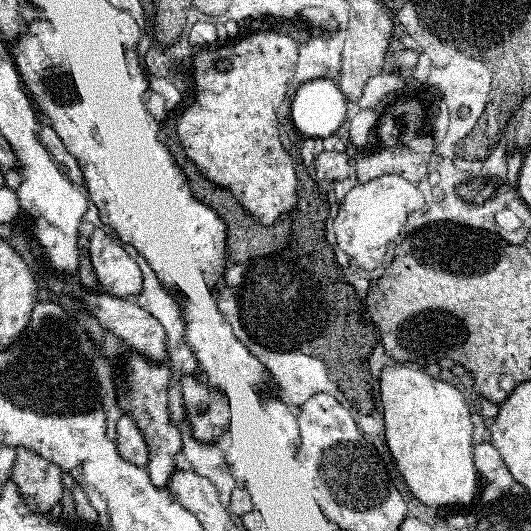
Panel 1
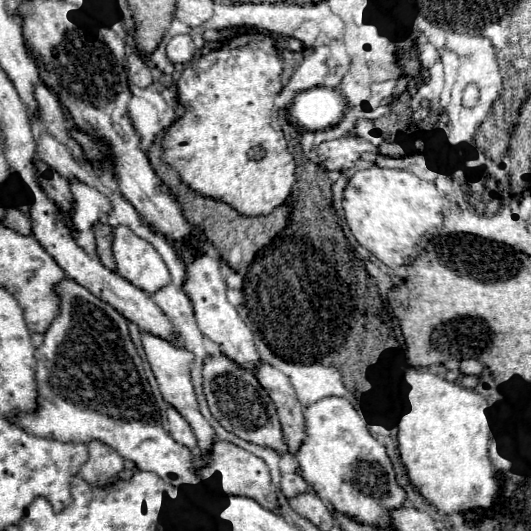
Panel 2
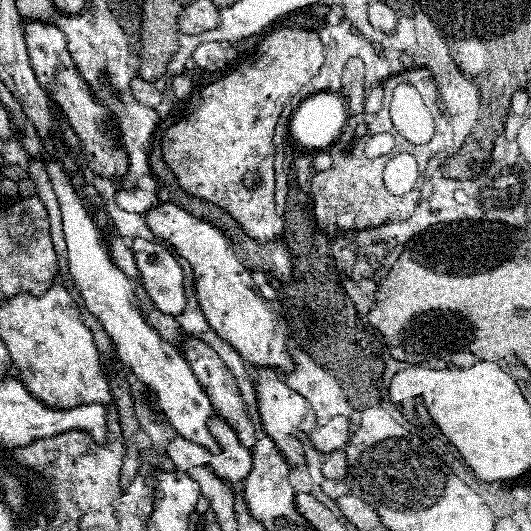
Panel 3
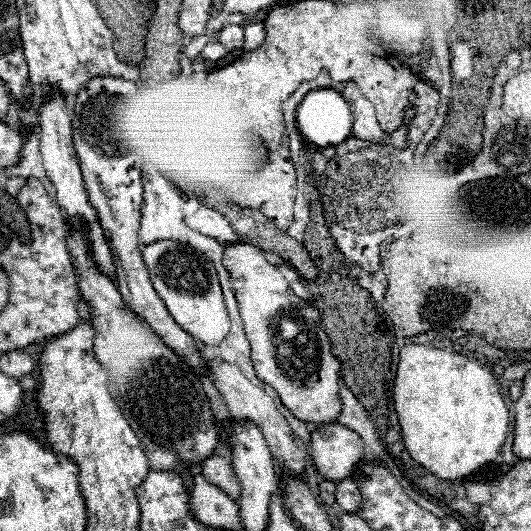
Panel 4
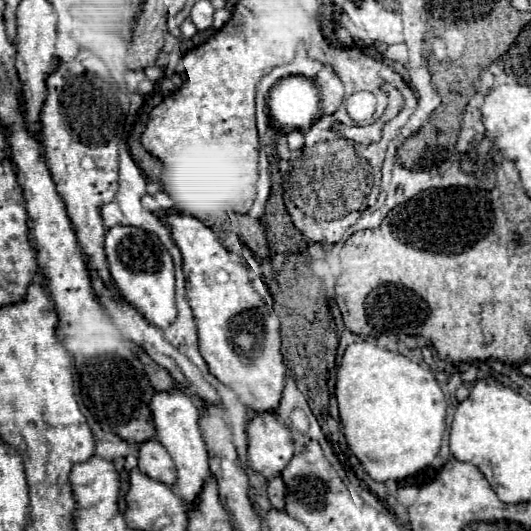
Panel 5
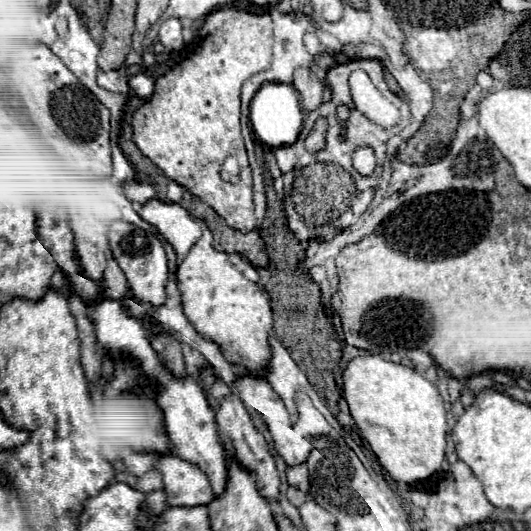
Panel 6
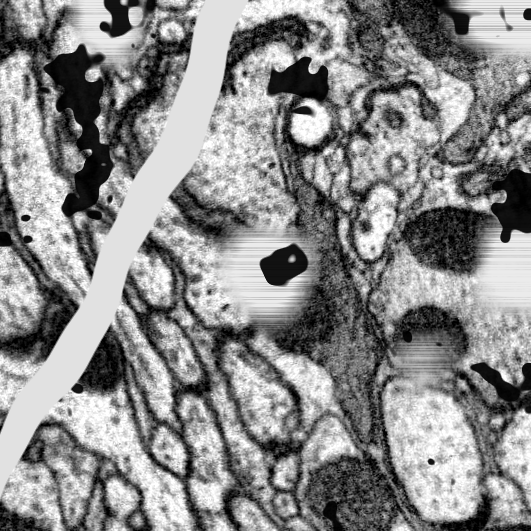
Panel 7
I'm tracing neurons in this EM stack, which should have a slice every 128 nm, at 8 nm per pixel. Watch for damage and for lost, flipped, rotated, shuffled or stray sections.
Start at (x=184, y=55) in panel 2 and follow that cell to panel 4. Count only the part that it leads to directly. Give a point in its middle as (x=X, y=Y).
(x=232, y=37)

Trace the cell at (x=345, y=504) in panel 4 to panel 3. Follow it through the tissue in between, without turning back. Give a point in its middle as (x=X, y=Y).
(x=336, y=465)

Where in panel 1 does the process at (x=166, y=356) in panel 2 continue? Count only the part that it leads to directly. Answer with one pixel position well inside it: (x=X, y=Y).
(x=146, y=389)

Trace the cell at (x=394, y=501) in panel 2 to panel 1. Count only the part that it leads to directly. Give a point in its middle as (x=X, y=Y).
(x=345, y=474)

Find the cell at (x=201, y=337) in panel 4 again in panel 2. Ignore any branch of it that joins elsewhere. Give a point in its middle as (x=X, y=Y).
(x=134, y=259)

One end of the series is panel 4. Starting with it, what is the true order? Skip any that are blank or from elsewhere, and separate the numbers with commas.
4, 5, 6, 3, 7, 1, 2

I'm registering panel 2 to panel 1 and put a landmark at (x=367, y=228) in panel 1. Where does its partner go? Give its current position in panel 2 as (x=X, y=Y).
(x=378, y=214)

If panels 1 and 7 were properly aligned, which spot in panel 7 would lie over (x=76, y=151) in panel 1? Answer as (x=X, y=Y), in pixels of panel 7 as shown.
(x=73, y=131)

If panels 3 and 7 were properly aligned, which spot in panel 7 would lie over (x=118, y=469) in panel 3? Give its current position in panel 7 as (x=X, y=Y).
(x=98, y=464)

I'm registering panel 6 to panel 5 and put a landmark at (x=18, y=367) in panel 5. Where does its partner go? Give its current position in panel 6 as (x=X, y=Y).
(x=27, y=395)

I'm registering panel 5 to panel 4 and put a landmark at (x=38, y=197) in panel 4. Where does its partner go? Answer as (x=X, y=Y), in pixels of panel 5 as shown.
(x=9, y=175)

